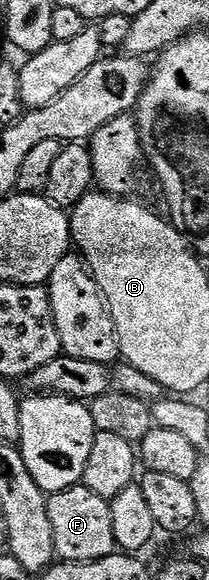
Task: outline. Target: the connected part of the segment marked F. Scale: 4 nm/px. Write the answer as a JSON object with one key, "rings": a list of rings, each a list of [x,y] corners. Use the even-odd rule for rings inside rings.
{"rings":[[[84,483],[77,484],[48,497],[51,534],[55,538],[56,559],[70,564],[92,564],[99,558],[107,558],[118,551],[115,529],[111,522],[111,506],[108,500],[99,498]]]}

